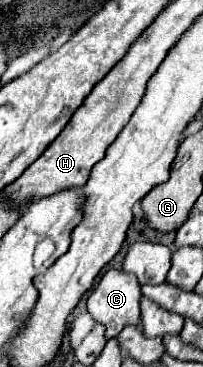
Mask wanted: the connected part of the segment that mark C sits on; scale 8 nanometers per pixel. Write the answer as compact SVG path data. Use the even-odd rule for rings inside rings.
M111 268L103 274L99 284L91 290L91 294L87 298L87 312L95 318L95 322L99 322L107 328L105 338L115 338L127 324L133 324L133 326L139 324L139 320L141 320L139 300L141 300L141 286L135 280L135 276L131 276L123 270Z

